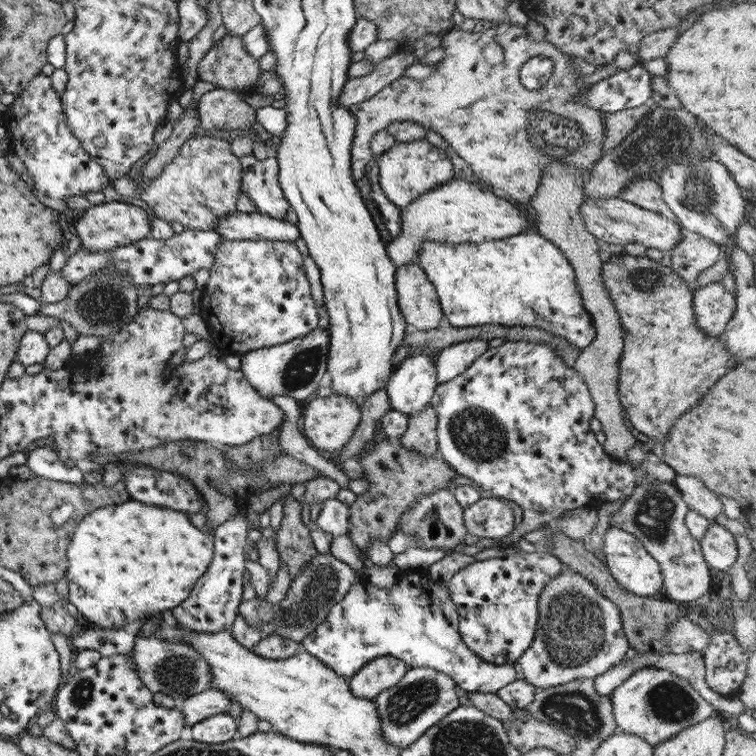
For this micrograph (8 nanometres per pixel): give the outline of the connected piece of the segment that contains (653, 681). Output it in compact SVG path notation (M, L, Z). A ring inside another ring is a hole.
M648 667L634 671L608 698L617 731L639 736L652 747L712 716L711 705L683 678L666 669Z

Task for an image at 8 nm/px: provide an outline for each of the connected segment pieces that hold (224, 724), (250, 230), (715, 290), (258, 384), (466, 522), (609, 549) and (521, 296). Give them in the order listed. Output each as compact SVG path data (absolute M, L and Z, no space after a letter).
M217 713L191 726L194 741L207 744L219 744L233 739L236 725L227 713Z
M235 212L223 216L212 230L223 240L269 240L295 243L300 238L298 228L293 223L273 219L251 212Z
M721 282L701 286L692 292L694 320L703 334L720 336L732 318L734 306L734 293L724 290Z
M316 327L309 334L285 344L246 351L240 356L238 369L259 396L266 399L271 396L289 396L299 404L303 404L306 397L326 378L327 351L329 351L327 347L329 347L327 328Z
M497 497L481 498L463 509L463 526L477 538L503 538L514 527L514 516L505 501Z
M609 527L602 539L605 566L623 590L635 596L641 596L641 598L654 597L661 590L662 578L657 561L643 548L641 542L633 534L621 528Z
M528 231L479 244L440 244L424 240L420 243L418 258L418 265L435 290L444 324L455 328L491 324L506 327L531 326L555 335L574 349L585 348L595 336L591 318L584 310L573 280L575 274L572 266L549 240L539 234Z

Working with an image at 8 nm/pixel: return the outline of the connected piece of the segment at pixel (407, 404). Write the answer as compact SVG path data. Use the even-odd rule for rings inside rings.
M411 352L393 368L384 389L391 408L409 416L430 404L436 386L433 358Z

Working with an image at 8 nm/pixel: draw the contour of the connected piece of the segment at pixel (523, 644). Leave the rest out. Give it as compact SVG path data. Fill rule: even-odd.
M538 548L531 553L473 561L444 583L447 596L457 608L457 632L466 648L494 666L514 664L533 641L537 623L537 599L543 585L561 571L554 555Z

